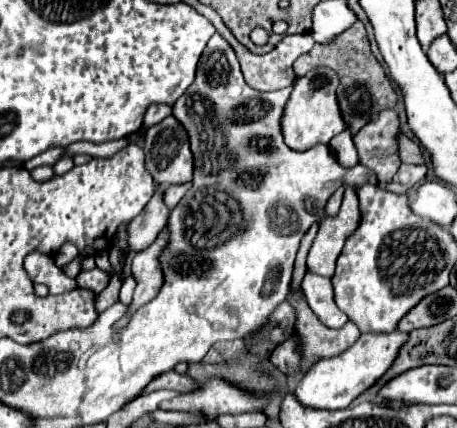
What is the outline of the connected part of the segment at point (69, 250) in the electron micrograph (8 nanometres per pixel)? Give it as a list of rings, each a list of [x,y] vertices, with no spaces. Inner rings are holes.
[[[63,244],[63,246],[59,248],[57,256],[55,256],[55,264],[57,264],[57,268],[63,268],[65,264],[69,264],[77,254],[79,254],[79,248],[77,248],[75,244]]]

